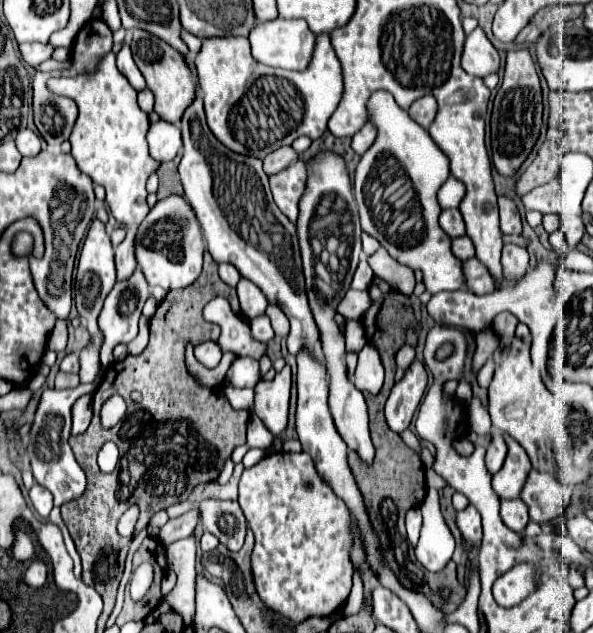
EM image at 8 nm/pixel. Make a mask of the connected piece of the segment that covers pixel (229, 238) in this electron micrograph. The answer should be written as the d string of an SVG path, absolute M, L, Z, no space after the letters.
M195 96L183 114L181 134L183 156L179 162L179 176L185 188L185 196L203 228L209 254L217 264L233 264L243 278L249 278L263 290L271 304L277 304L287 314L291 322L287 348L293 356L301 348L309 348L319 356L319 330L307 304L297 232L273 202L269 178L263 172L263 162L259 158L241 156L235 152L231 154L231 150L215 140L205 122L201 96Z

